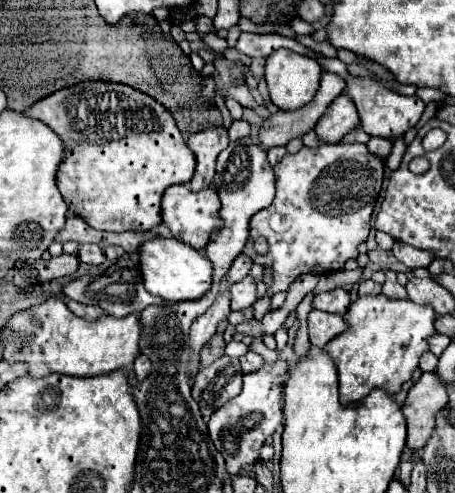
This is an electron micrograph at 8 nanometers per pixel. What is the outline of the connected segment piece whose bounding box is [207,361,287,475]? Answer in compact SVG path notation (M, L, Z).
M279 361L277 365L263 365L259 371L243 377L243 389L237 397L229 399L221 409L217 409L207 427L211 441L217 451L225 457L227 471L231 475L239 475L243 467L253 467L259 459L259 451L265 445L267 437L275 433L275 429L283 421L281 413L281 389L287 379L287 363Z

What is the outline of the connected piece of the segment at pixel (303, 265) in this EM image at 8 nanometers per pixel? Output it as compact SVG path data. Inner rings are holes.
M321 143L319 147L303 147L295 155L285 155L275 167L277 179L277 195L273 203L253 215L251 219L251 237L245 245L245 255L249 255L255 263L273 267L273 285L271 295L285 291L289 283L293 283L303 273L327 273L343 269L347 259L357 257L357 245L363 243L371 229L371 213L377 201L377 193L383 185L383 169L385 161L373 153L369 153L367 145L361 143ZM257 237L265 237L269 243L269 251L259 255L253 249Z

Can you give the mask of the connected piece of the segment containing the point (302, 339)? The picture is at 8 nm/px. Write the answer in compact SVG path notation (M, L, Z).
M301 321L299 329L297 329L297 339L295 339L295 353L297 353L297 357L309 353L309 347L311 347L311 343L307 339L307 323Z

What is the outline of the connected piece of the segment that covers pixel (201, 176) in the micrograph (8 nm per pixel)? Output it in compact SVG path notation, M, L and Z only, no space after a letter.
M209 127L209 129L189 135L187 145L197 157L197 169L195 169L193 179L189 181L191 191L199 191L211 185L215 177L217 155L227 147L227 143L229 143L229 137L227 137L225 127Z

